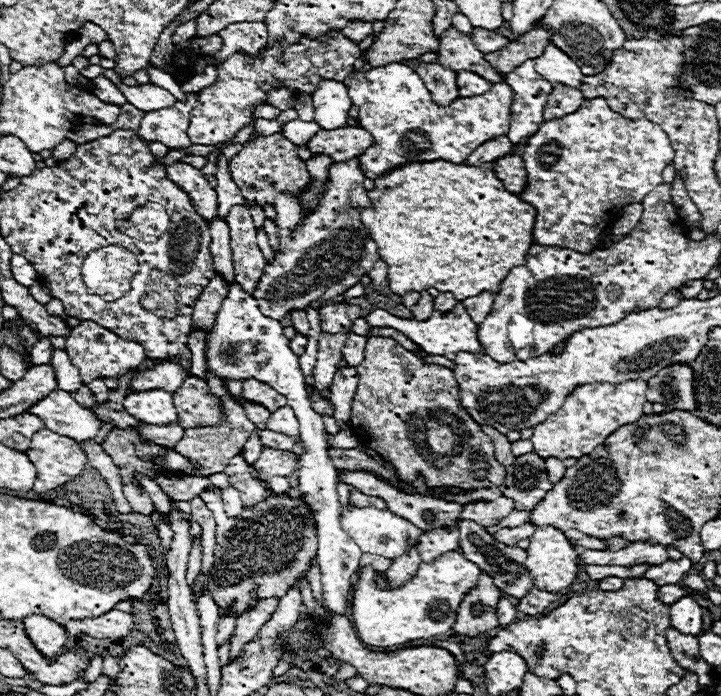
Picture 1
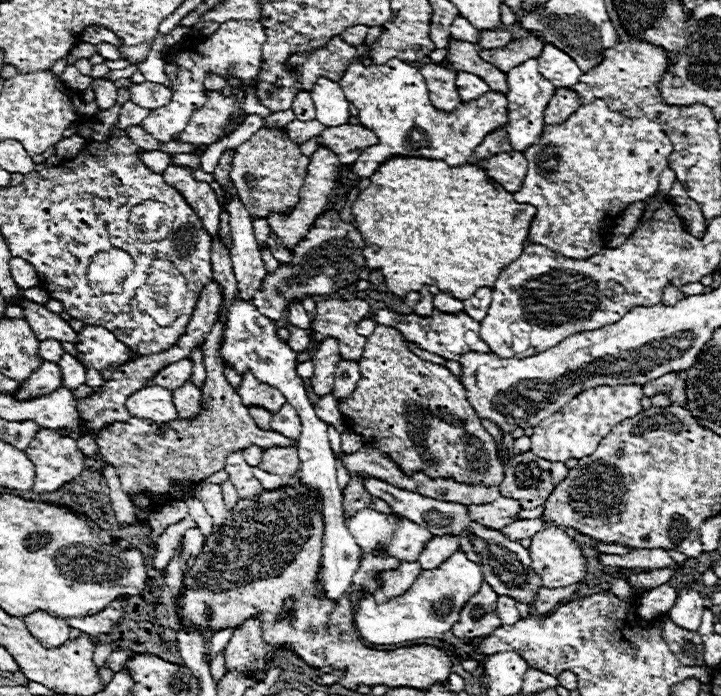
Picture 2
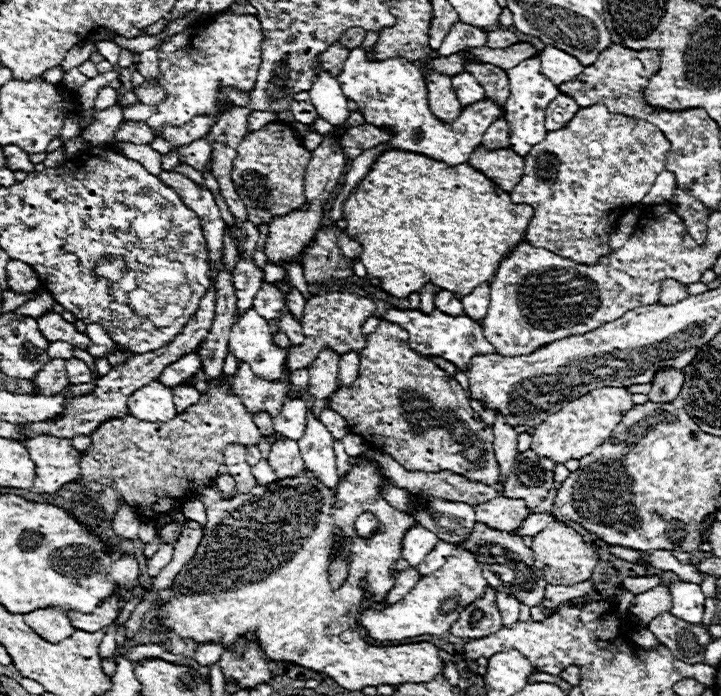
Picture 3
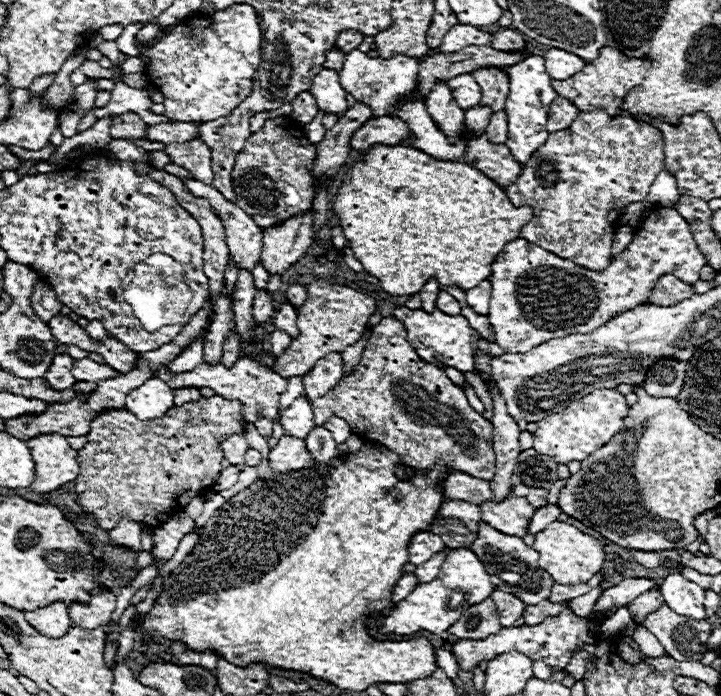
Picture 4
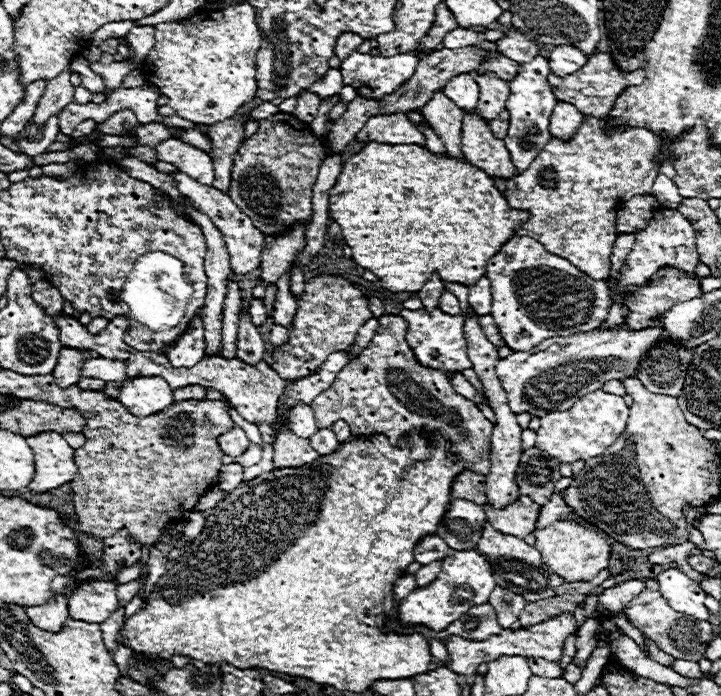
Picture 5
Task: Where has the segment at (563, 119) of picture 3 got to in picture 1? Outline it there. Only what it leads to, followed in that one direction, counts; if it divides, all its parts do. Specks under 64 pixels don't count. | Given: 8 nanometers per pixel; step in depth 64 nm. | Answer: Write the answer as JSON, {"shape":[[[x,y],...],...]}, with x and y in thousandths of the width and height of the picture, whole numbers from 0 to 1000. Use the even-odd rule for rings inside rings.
{"shape":[[[768,121],[768,132],[760,138],[757,147],[757,161],[755,172],[768,172],[768,170],[782,170],[785,164],[799,161],[810,149],[810,138],[802,126]]]}

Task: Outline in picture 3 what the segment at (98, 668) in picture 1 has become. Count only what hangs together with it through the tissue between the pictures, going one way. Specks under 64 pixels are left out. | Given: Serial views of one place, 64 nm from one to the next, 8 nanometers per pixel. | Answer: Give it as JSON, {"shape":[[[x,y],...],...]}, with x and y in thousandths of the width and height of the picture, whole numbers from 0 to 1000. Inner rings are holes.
{"shape":[[[158,894],[147,902],[147,911],[144,911],[141,925],[139,925],[139,943],[141,945],[155,943],[161,937],[161,907],[162,901]]]}

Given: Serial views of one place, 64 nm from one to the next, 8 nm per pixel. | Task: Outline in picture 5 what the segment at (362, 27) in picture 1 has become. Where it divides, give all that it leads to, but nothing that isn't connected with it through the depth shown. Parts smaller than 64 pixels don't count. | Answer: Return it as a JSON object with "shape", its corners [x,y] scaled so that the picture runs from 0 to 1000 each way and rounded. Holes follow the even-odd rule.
{"shape":[[[480,46],[480,49],[469,52],[469,57],[466,57],[466,80],[472,86],[480,86],[480,80],[485,80],[485,75],[491,75],[502,60],[505,60],[502,52],[494,52],[488,46]]]}

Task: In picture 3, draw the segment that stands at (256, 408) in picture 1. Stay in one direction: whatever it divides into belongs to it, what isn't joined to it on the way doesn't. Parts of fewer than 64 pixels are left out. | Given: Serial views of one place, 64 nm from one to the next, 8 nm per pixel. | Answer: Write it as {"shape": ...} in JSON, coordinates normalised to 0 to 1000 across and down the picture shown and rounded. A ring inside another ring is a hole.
{"shape":[[[358,592],[352,598],[352,609],[358,612],[358,618],[363,621],[363,626],[377,626],[380,624],[380,612],[377,612],[377,601],[369,598],[369,592]]]}

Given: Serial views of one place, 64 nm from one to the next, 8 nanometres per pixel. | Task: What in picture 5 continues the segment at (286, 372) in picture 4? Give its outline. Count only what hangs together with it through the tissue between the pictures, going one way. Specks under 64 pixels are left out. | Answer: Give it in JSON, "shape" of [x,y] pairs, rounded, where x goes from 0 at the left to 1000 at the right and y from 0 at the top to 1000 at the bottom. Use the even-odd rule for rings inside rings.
{"shape":[[[441,397],[424,402],[422,422],[413,428],[413,445],[399,471],[399,491],[377,500],[377,529],[391,546],[416,546],[441,532],[460,506],[491,494],[497,471],[516,457],[510,428],[474,397]]]}

